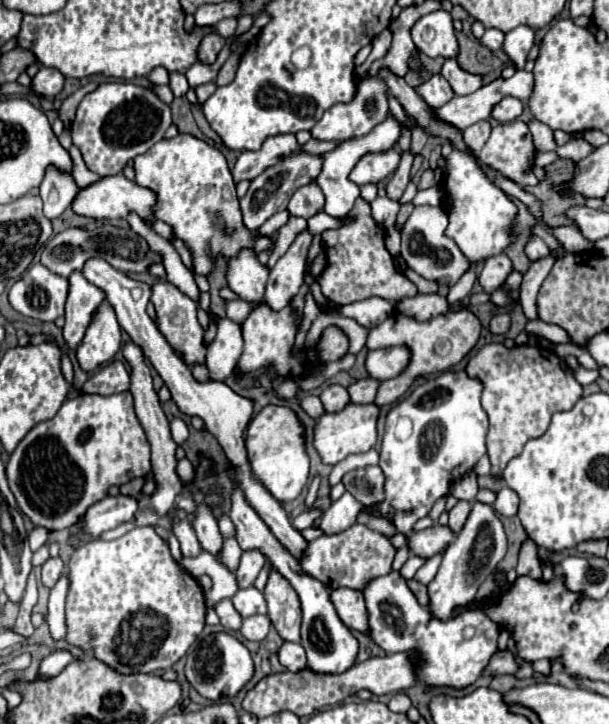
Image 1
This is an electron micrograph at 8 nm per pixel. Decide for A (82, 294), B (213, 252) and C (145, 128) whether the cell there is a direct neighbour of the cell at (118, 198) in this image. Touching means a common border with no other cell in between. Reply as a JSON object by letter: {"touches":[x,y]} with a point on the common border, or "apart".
{"A":"apart","B":{"touches":[152,193]},"C":{"touches":[111,175]}}

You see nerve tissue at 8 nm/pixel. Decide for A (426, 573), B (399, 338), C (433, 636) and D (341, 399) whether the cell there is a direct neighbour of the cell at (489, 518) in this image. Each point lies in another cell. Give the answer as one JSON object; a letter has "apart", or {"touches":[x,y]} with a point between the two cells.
{"A":{"touches":[437,570]},"B":"apart","C":{"touches":[449,617]},"D":"apart"}

